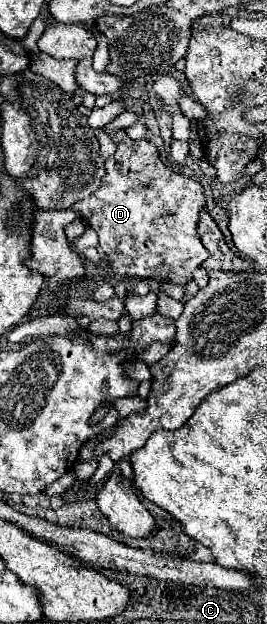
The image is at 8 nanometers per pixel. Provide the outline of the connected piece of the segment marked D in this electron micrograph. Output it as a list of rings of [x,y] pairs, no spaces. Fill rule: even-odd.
[[[120,129],[112,135],[112,141],[118,145],[118,149],[110,159],[106,159],[106,175],[102,177],[100,187],[88,199],[78,201],[72,209],[82,215],[86,225],[96,229],[100,247],[108,255],[114,273],[120,277],[142,277],[186,285],[192,279],[192,271],[202,267],[202,263],[210,257],[196,231],[200,213],[206,205],[204,187],[194,179],[170,171],[160,161],[156,147],[148,139],[134,141],[124,129]]]

